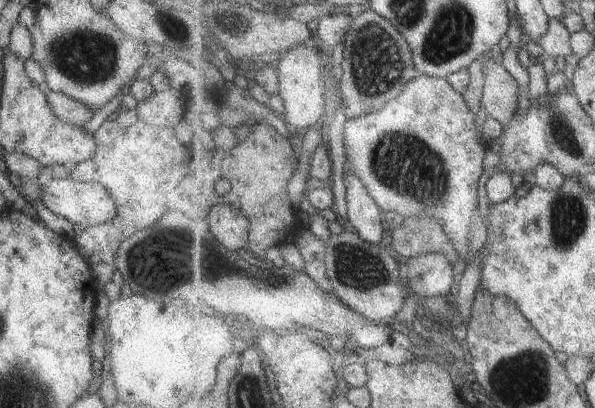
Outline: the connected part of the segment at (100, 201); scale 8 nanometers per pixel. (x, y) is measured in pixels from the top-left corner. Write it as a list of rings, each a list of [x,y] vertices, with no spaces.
[[[69,176],[52,178],[45,188],[41,189],[41,203],[54,213],[61,215],[73,225],[80,225],[83,230],[103,222],[108,222],[115,215],[115,202],[106,193],[106,189],[95,182],[76,182]]]

